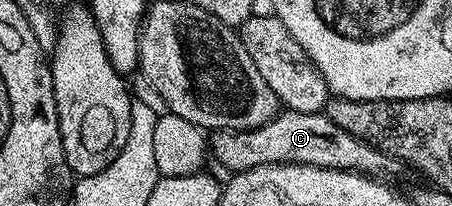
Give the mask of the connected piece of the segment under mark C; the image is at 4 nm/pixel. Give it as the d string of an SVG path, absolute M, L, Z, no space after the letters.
M281 111L268 124L260 128L245 128L243 130L216 130L210 136L210 152L214 157L215 163L228 167L235 174L245 172L258 166L267 164L309 164L315 168L343 168L349 172L358 172L370 175L374 178L388 178L384 176L396 176L402 171L399 160L395 160L390 154L354 138L352 134L346 134L342 126L334 126L330 118L323 112L289 112Z

